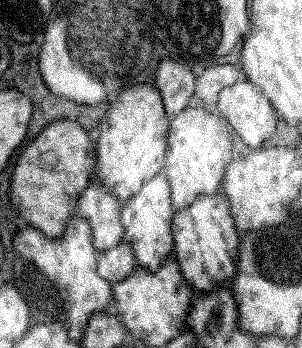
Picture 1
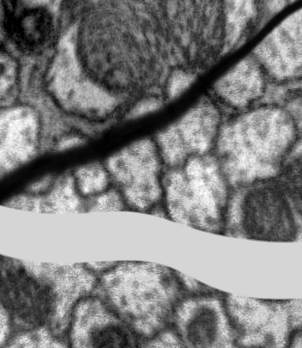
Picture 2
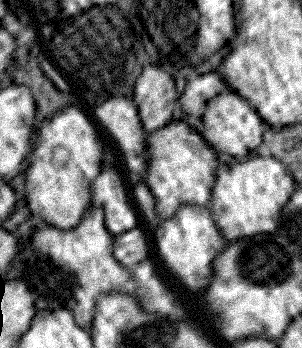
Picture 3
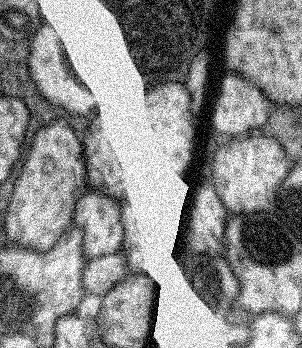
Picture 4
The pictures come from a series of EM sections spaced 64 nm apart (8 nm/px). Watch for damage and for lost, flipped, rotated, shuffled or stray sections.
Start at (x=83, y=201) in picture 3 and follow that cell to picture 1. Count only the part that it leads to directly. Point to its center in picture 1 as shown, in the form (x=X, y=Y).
(x=54, y=165)

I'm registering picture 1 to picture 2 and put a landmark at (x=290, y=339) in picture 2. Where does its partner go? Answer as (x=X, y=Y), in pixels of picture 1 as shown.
(x=299, y=323)

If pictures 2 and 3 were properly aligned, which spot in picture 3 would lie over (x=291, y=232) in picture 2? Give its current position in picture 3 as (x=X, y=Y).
(x=291, y=275)

